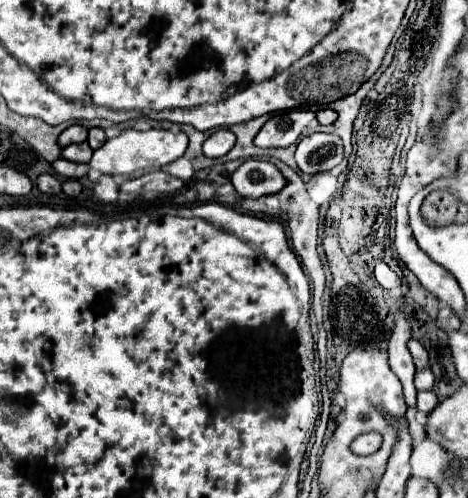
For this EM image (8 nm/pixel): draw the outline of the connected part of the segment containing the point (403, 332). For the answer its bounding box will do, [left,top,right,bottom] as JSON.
[389,313,415,407]

